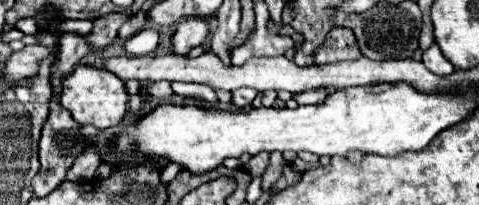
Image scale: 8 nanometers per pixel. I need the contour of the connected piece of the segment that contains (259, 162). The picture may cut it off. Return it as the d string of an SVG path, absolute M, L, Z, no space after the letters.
M262 152L262 154L258 154L256 158L252 158L252 160L246 164L246 170L250 172L252 178L258 178L258 176L264 174L264 170L266 170L266 166L268 166L268 156L270 156L268 152L266 152L266 154Z

